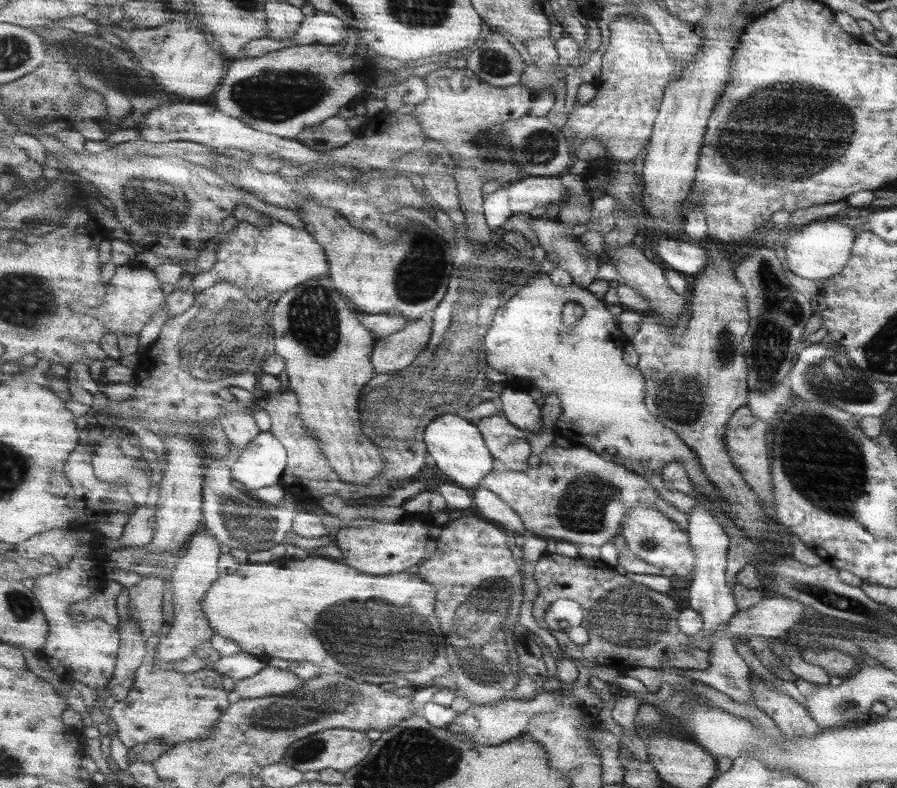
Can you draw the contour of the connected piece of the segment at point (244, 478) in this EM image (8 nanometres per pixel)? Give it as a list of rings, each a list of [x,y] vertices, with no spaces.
[[[271,430],[261,432],[257,440],[253,440],[253,444],[243,450],[239,462],[231,462],[233,476],[251,492],[279,484],[285,476],[287,466],[289,450]]]

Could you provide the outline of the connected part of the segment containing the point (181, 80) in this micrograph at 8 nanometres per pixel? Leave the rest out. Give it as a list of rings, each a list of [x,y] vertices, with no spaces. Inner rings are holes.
[[[185,16],[181,20],[173,20],[165,26],[151,28],[151,30],[139,30],[127,24],[117,24],[111,28],[111,32],[121,42],[125,42],[127,50],[137,58],[141,70],[153,72],[157,84],[163,90],[199,100],[217,92],[225,82],[227,56],[219,50],[217,44],[211,46],[207,36],[199,30],[199,26],[193,26]]]

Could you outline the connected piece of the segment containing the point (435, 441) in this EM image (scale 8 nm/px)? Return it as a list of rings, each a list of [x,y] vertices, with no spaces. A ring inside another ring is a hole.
[[[443,414],[433,424],[429,424],[425,430],[425,444],[429,446],[429,454],[435,458],[437,468],[467,490],[481,488],[487,474],[493,472],[493,464],[497,460],[489,450],[477,422],[471,422],[465,414]]]

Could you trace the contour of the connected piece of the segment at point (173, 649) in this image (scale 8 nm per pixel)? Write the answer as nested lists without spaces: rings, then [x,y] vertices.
[[[203,530],[201,534],[197,534],[197,538],[193,538],[193,542],[189,544],[189,552],[185,558],[181,558],[177,570],[173,572],[173,578],[169,582],[169,600],[171,600],[171,614],[173,614],[173,624],[171,624],[171,632],[159,640],[157,648],[155,648],[155,662],[153,666],[163,670],[163,672],[175,672],[173,666],[177,662],[183,662],[191,656],[195,656],[195,652],[199,650],[201,644],[211,642],[213,638],[213,630],[211,630],[211,622],[207,622],[207,616],[203,612],[203,598],[207,594],[207,590],[213,586],[215,580],[219,580],[219,572],[217,572],[217,562],[221,558],[221,546],[219,540],[215,540],[207,530]]]

